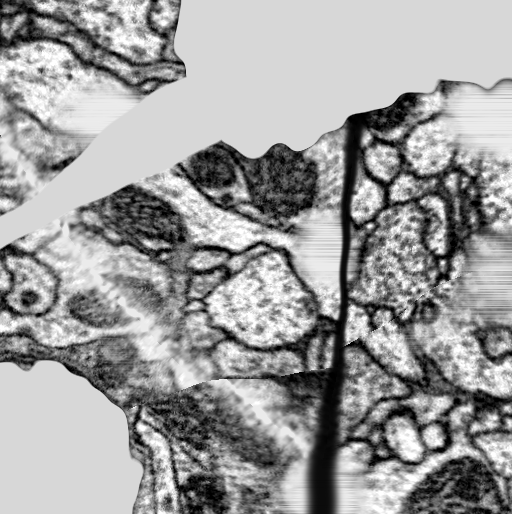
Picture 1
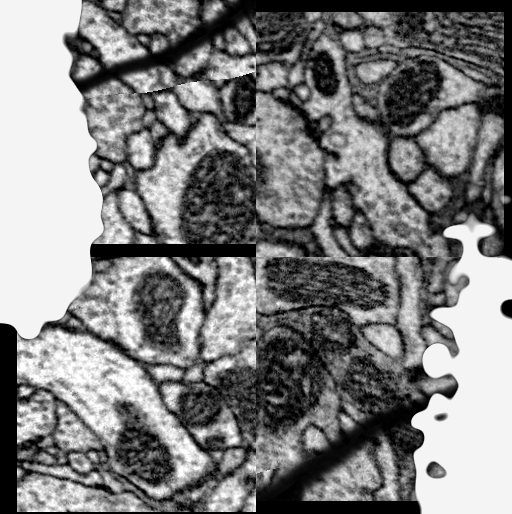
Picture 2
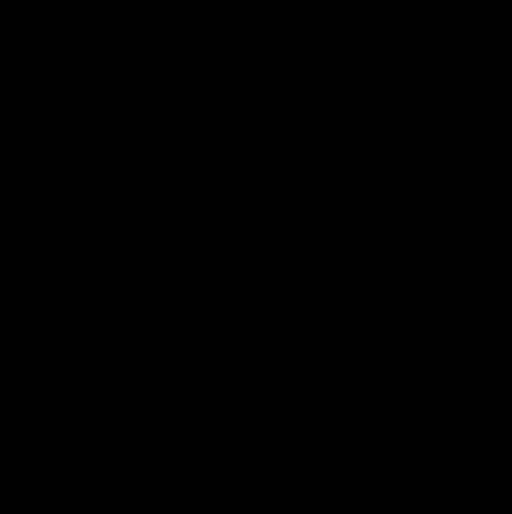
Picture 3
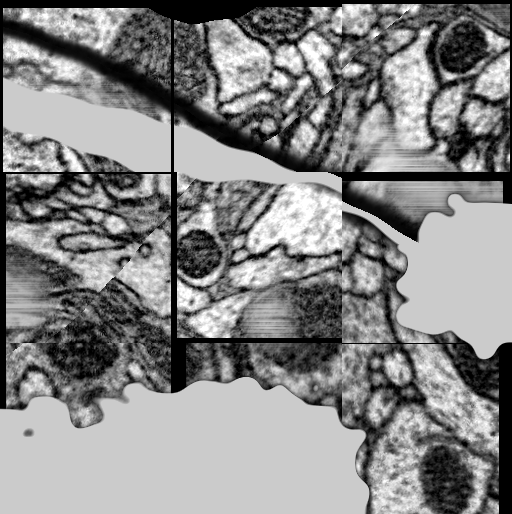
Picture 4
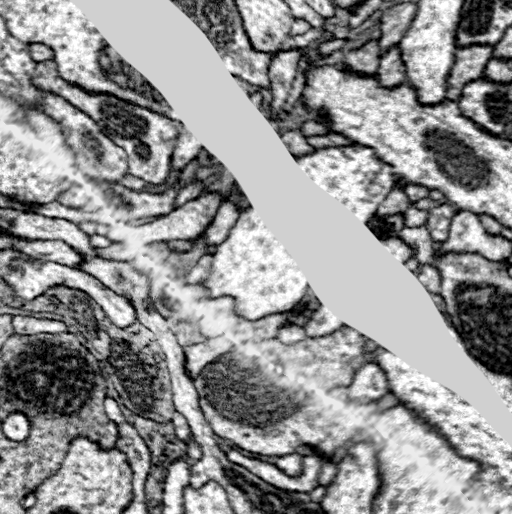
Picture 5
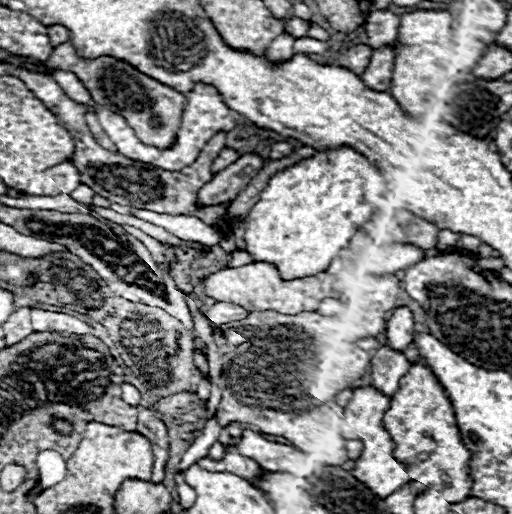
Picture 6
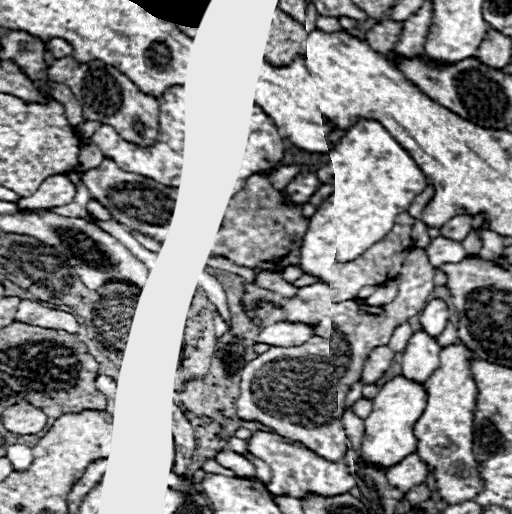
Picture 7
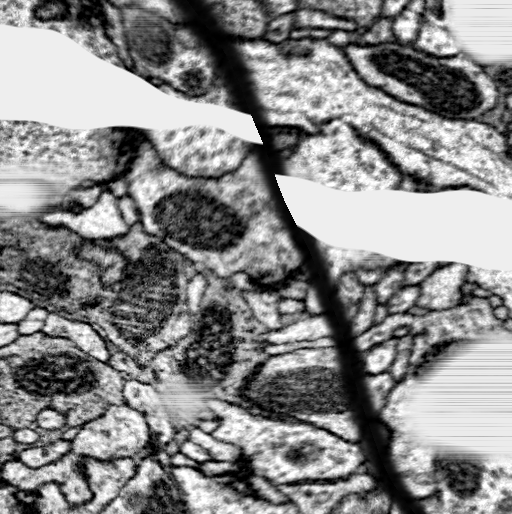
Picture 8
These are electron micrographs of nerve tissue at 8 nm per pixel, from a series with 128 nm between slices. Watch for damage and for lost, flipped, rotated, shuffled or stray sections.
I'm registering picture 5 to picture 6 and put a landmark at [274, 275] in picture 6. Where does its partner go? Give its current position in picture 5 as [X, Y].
[249, 302]

